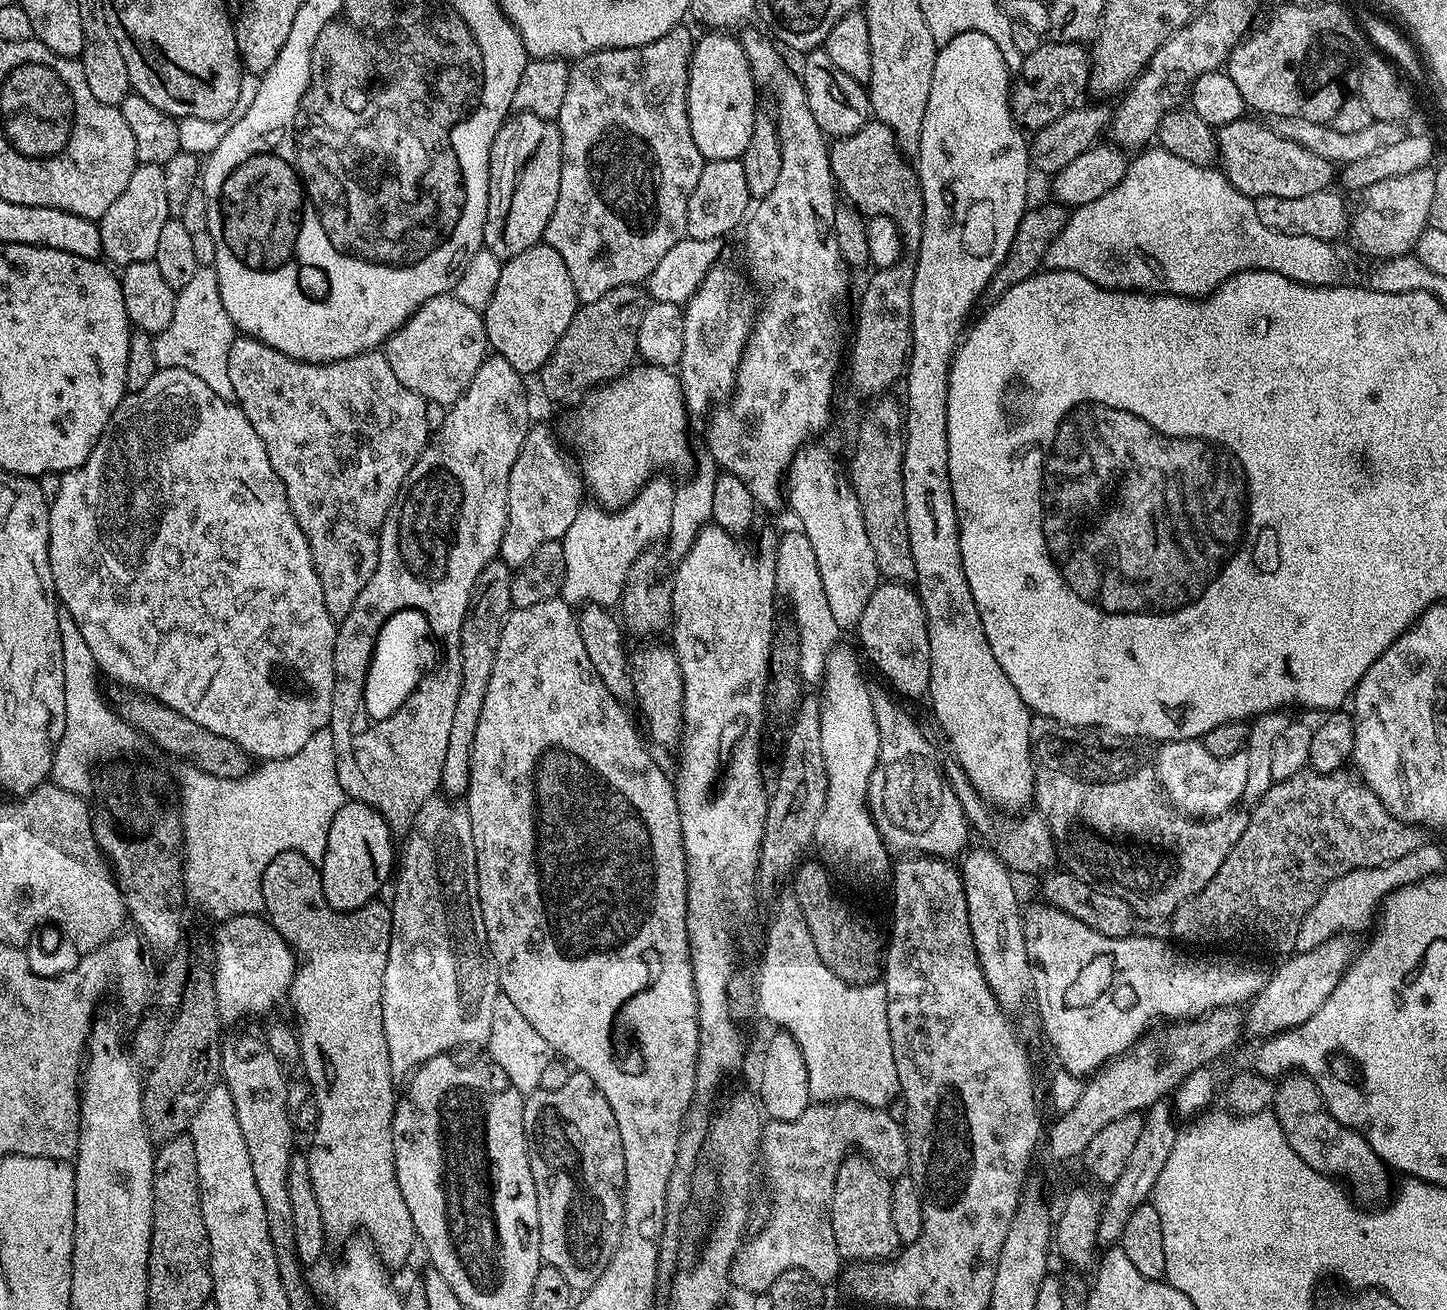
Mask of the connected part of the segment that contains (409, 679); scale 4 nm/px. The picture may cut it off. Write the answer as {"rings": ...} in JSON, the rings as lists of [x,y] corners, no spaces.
{"rings":[[[413,608],[396,611],[383,623],[381,630],[376,636],[374,654],[367,670],[367,678],[364,683],[363,713],[368,714],[371,721],[385,720],[394,711],[405,704],[406,698],[417,688],[422,677],[431,672],[438,662],[438,646],[431,633],[428,619],[420,611]]]}

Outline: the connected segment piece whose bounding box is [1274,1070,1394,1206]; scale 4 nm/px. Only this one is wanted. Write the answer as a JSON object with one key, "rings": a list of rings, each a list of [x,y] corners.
{"rings":[[[1299,1070],[1285,1075],[1275,1085],[1274,1111],[1286,1134],[1286,1142],[1294,1146],[1294,1154],[1298,1154],[1306,1166],[1318,1170],[1323,1176],[1331,1176],[1343,1182],[1347,1191],[1361,1205],[1380,1206],[1389,1199],[1394,1180],[1392,1184],[1393,1177],[1388,1165],[1380,1160],[1362,1134],[1342,1126],[1331,1116],[1324,1104],[1323,1094],[1309,1076]]]}

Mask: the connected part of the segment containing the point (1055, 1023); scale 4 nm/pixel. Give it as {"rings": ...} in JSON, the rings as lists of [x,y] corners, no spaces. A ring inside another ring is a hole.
{"rings":[[[1040,902],[1037,908],[1027,909],[1024,916],[1024,937],[1028,947],[1028,959],[1032,961],[1036,974],[1036,990],[1034,993],[1034,1007],[1038,1013],[1038,1024],[1044,1027],[1044,1036],[1052,1043],[1052,1048],[1056,1051],[1056,1056],[1060,1059],[1060,1064],[1072,1076],[1091,1077],[1093,1072],[1100,1071],[1110,1060],[1115,1060],[1117,1056],[1135,1044],[1145,1032],[1149,1031],[1157,1022],[1175,1022],[1177,1020],[1191,1020],[1197,1016],[1205,1015],[1215,1010],[1215,1008],[1234,1008],[1251,1001],[1264,989],[1266,975],[1260,968],[1255,968],[1252,964],[1243,964],[1240,960],[1207,960],[1204,956],[1183,956],[1179,952],[1179,947],[1171,948],[1164,940],[1159,940],[1156,936],[1139,936],[1133,934],[1122,938],[1106,938],[1106,934],[1098,934],[1098,930],[1090,930],[1078,918],[1070,918],[1062,910]]]}

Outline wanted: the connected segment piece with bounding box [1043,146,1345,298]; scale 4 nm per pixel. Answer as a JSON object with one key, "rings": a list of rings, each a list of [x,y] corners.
{"rings":[[[1159,146],[1145,147],[1137,156],[1140,157],[1129,163],[1122,182],[1114,190],[1080,205],[1069,215],[1062,234],[1046,250],[1045,269],[1070,270],[1103,288],[1193,298],[1207,296],[1234,273],[1248,268],[1270,270],[1313,286],[1331,286],[1345,279],[1344,264],[1329,241],[1282,234],[1265,226],[1258,219],[1255,199],[1237,190],[1223,171],[1194,166],[1194,162],[1186,162],[1186,158],[1178,158],[1178,154]]]}

